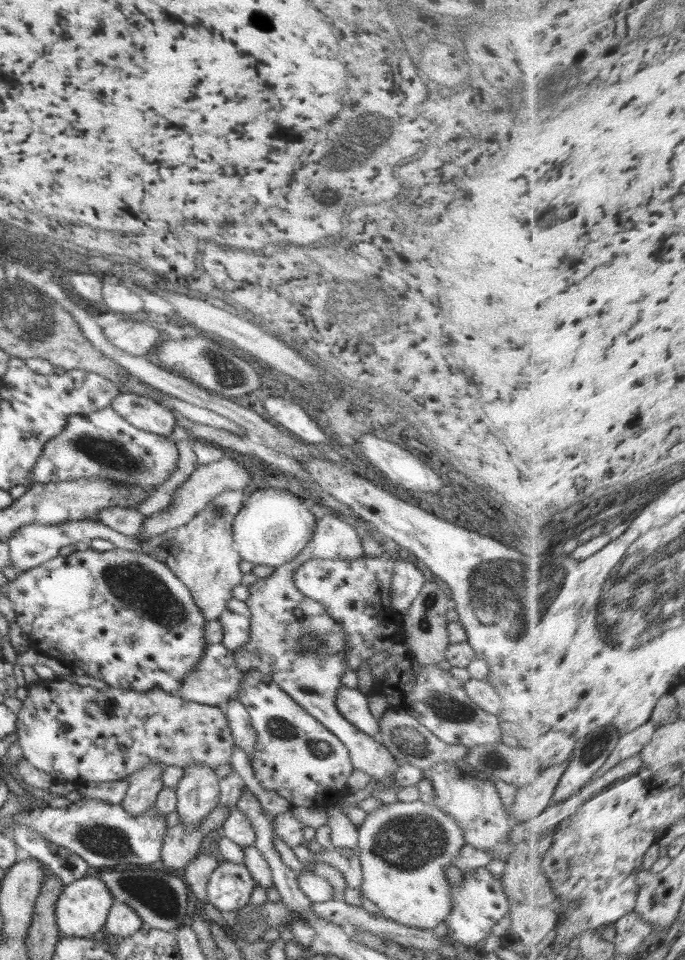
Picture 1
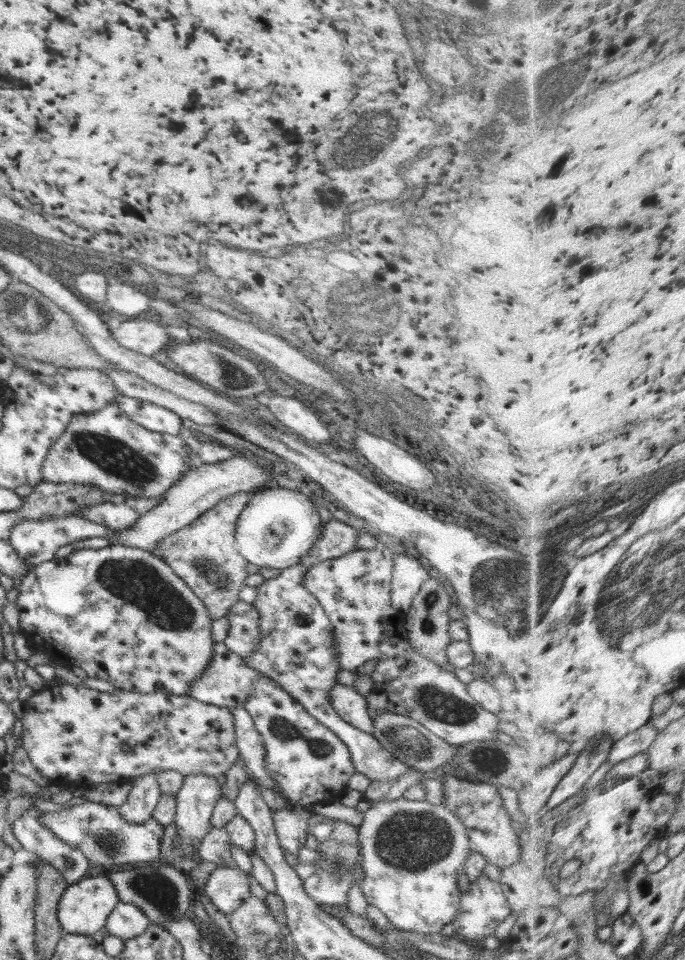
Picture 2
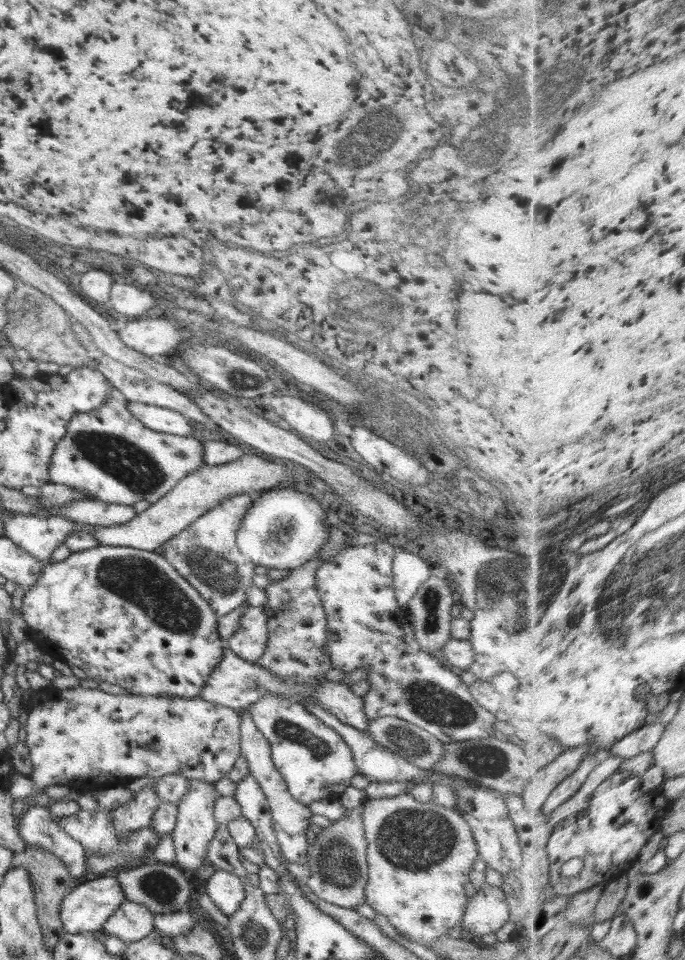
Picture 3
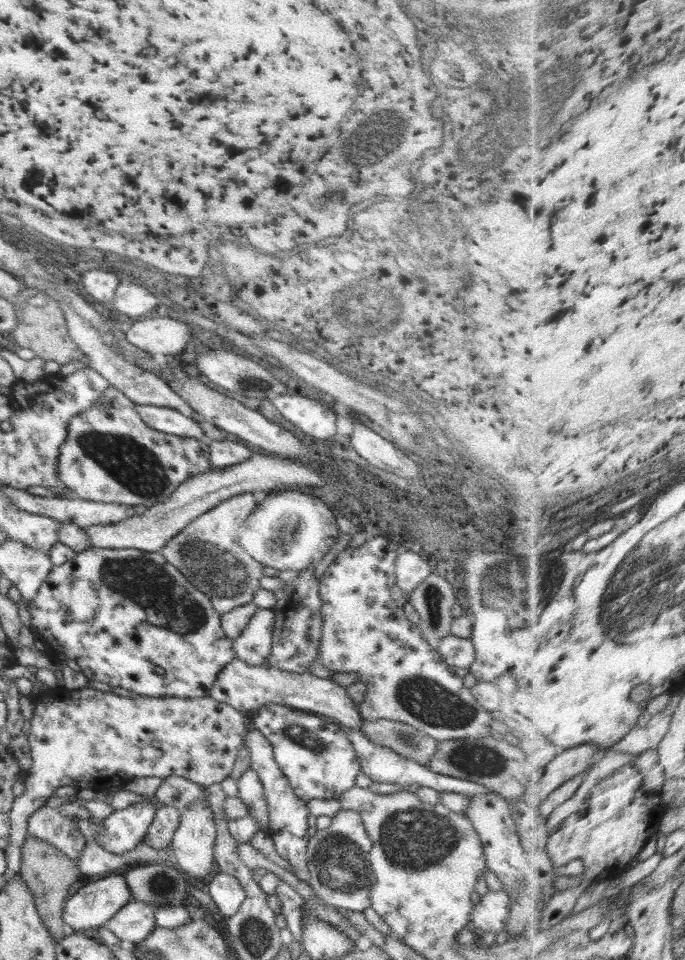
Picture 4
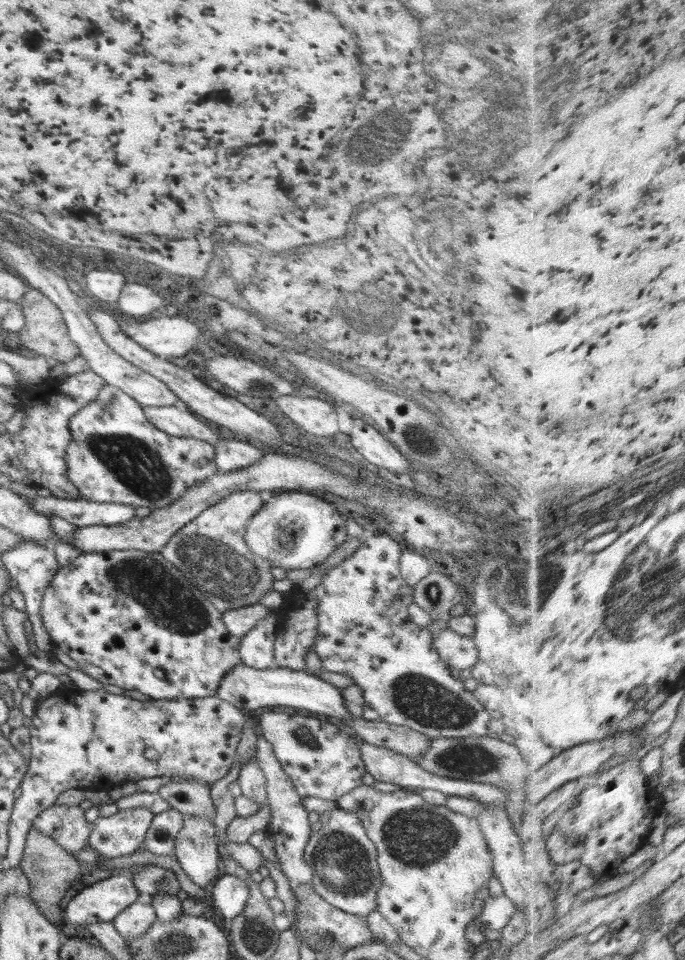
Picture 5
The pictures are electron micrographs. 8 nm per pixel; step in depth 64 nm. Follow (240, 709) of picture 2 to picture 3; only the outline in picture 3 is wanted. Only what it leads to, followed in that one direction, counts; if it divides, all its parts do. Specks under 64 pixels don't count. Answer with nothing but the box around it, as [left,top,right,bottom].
[239,710,313,865]

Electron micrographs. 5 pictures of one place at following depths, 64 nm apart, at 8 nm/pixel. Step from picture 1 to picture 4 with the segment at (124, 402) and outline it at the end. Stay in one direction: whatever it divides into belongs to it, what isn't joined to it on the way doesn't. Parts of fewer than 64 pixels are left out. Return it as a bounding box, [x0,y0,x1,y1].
[134,404,212,444]

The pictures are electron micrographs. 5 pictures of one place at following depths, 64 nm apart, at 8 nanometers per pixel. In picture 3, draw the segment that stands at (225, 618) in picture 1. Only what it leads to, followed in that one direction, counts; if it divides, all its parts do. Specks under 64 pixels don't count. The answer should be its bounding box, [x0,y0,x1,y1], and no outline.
[227,605,268,664]

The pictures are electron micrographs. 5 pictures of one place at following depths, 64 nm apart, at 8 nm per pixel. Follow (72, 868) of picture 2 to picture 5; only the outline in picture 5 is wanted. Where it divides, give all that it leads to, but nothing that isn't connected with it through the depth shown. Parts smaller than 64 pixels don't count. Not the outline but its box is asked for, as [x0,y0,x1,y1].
[32,806,91,855]

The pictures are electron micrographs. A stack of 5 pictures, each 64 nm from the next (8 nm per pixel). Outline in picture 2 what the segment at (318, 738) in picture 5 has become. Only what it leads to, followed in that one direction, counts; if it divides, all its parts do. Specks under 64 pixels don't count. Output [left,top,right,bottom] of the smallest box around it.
[244,677,355,810]

